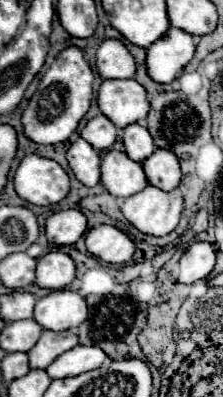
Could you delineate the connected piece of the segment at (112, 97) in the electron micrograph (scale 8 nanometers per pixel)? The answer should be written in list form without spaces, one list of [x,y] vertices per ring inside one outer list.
[[[105,79],[99,87],[99,109],[117,127],[139,123],[149,113],[145,87],[135,79]]]

